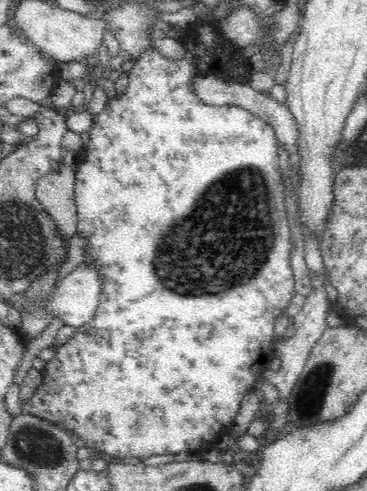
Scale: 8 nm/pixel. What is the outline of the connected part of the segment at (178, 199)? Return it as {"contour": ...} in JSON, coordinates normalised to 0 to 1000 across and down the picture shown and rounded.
{"contour":[[[523,55],[510,65],[510,71],[496,77],[496,92],[501,94],[510,108],[520,108],[520,116],[499,122],[482,120],[455,120],[447,116],[417,92],[401,98],[390,108],[379,110],[362,126],[365,132],[349,157],[349,175],[338,185],[338,191],[313,198],[308,204],[297,204],[289,212],[283,224],[264,234],[253,234],[253,259],[243,267],[245,289],[237,299],[226,299],[210,316],[210,344],[204,346],[204,415],[210,415],[210,442],[215,442],[215,475],[232,479],[243,487],[243,532],[253,532],[264,544],[267,552],[281,556],[278,568],[283,572],[278,601],[272,603],[270,627],[264,629],[262,642],[253,644],[248,656],[232,658],[226,666],[210,666],[202,684],[185,692],[177,701],[153,707],[153,729],[142,737],[128,737],[125,749],[112,756],[117,764],[114,782],[104,792],[93,794],[93,802],[82,809],[82,815],[65,825],[60,823],[63,839],[101,847],[139,866],[153,866],[166,874],[183,878],[196,874],[204,886],[213,886],[221,894],[226,906],[245,912],[248,919],[275,919],[292,927],[305,927],[316,933],[341,931],[411,931],[411,927],[450,927],[450,925],[488,925],[493,919],[507,921],[534,921],[564,916],[583,906],[589,896],[616,878],[621,878],[635,864],[640,849],[651,841],[651,831],[657,829],[657,817],[662,809],[673,804],[689,792],[689,780],[700,774],[698,766],[689,772],[673,772],[668,768],[668,756],[684,752],[695,739],[719,741],[725,735],[717,723],[717,699],[722,695],[744,695],[752,690],[749,678],[744,676],[744,666],[749,666],[749,654],[760,646],[771,646],[779,640],[779,631],[787,625],[790,613],[798,601],[807,597],[801,587],[801,562],[793,548],[790,519],[793,519],[793,466],[787,464],[787,450],[782,448],[782,426],[777,424],[777,379],[771,379],[771,360],[766,358],[766,346],[760,342],[760,312],[755,310],[757,283],[752,281],[752,271],[747,269],[744,257],[736,257],[725,246],[717,246],[700,234],[662,222],[662,218],[632,216],[632,214],[564,214],[553,210],[531,179],[526,179],[526,161],[531,153],[599,153],[602,157],[624,159],[627,153],[640,149],[640,136],[654,132],[673,143],[670,116],[657,116],[646,110],[646,98],[651,94],[638,92],[635,84],[624,77],[597,77],[594,98],[589,104],[564,104],[564,98],[548,90],[545,71],[537,69],[542,59]]]}

